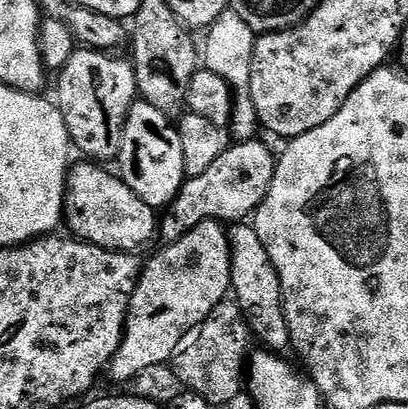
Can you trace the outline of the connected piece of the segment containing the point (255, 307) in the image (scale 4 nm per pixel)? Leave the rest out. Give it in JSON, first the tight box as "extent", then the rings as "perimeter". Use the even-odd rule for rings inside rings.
{"extent":[226,222,290,350],"perimeter":[[[234,222],[229,225],[226,237],[230,243],[232,296],[251,330],[253,339],[257,343],[259,340],[262,343],[259,345],[266,350],[289,349],[290,335],[282,309],[280,278],[276,274],[276,266],[272,266],[272,258],[268,258],[268,250],[264,250],[264,242],[260,242],[260,234],[256,234],[253,223]]]}

